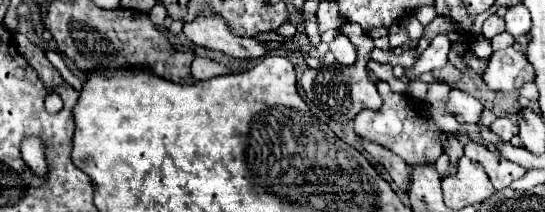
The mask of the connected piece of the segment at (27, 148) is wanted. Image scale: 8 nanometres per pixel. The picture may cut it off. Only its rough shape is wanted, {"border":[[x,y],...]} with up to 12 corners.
{"border":[[38,138],[22,142],[22,158],[36,172],[44,174],[44,146]]}

